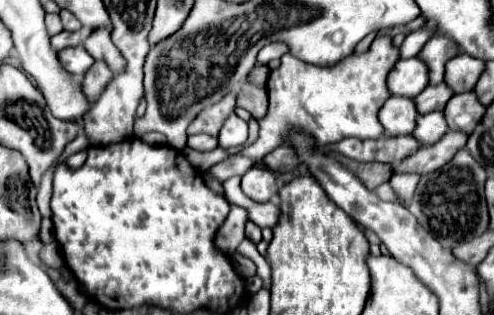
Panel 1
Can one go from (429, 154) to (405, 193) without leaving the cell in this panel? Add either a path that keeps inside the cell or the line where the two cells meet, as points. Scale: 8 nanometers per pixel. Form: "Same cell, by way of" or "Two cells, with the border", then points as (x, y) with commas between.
Two cells, with the border (394, 174), (412, 172), (419, 173), (423, 176)

